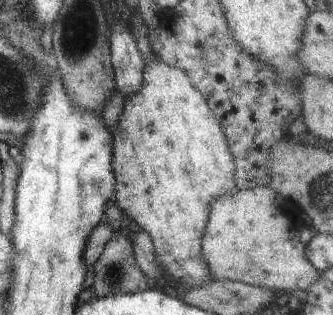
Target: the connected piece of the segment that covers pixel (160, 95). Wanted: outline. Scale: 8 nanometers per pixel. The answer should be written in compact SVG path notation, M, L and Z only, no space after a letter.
M155 62L155 66L146 66L144 68L144 84L139 92L135 92L128 98L124 99L124 108L117 126L112 129L112 167L116 178L116 191L114 198L117 200L115 203L121 210L125 217L133 222L139 229L143 229L149 233L151 240L154 244L155 256L159 264L167 270L169 275L177 280L185 280L185 276L189 280L185 282L194 284L195 280L189 276L189 274L181 274L183 268L181 262L185 262L187 258L202 258L202 244L201 237L207 224L209 209L211 202L221 198L221 196L233 196L237 194L237 187L235 186L235 163L233 153L229 150L227 144L227 137L223 132L223 127L217 122L217 118L212 113L212 109L209 108L208 101L201 96L200 92L191 84L189 77L182 70L165 66L163 62Z

